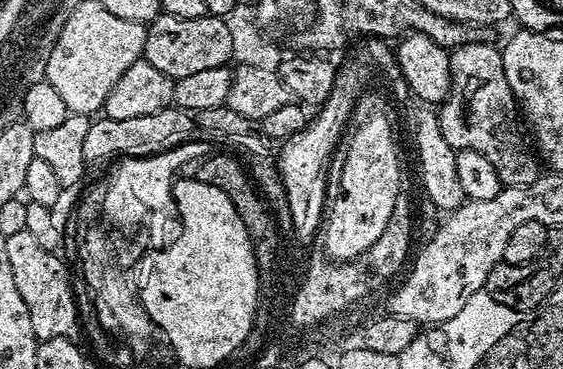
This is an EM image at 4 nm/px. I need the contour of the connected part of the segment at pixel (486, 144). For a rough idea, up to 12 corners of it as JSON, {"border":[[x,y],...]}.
{"border":[[492,42],[449,51],[439,107],[453,150],[483,153],[505,187],[539,177]]}

